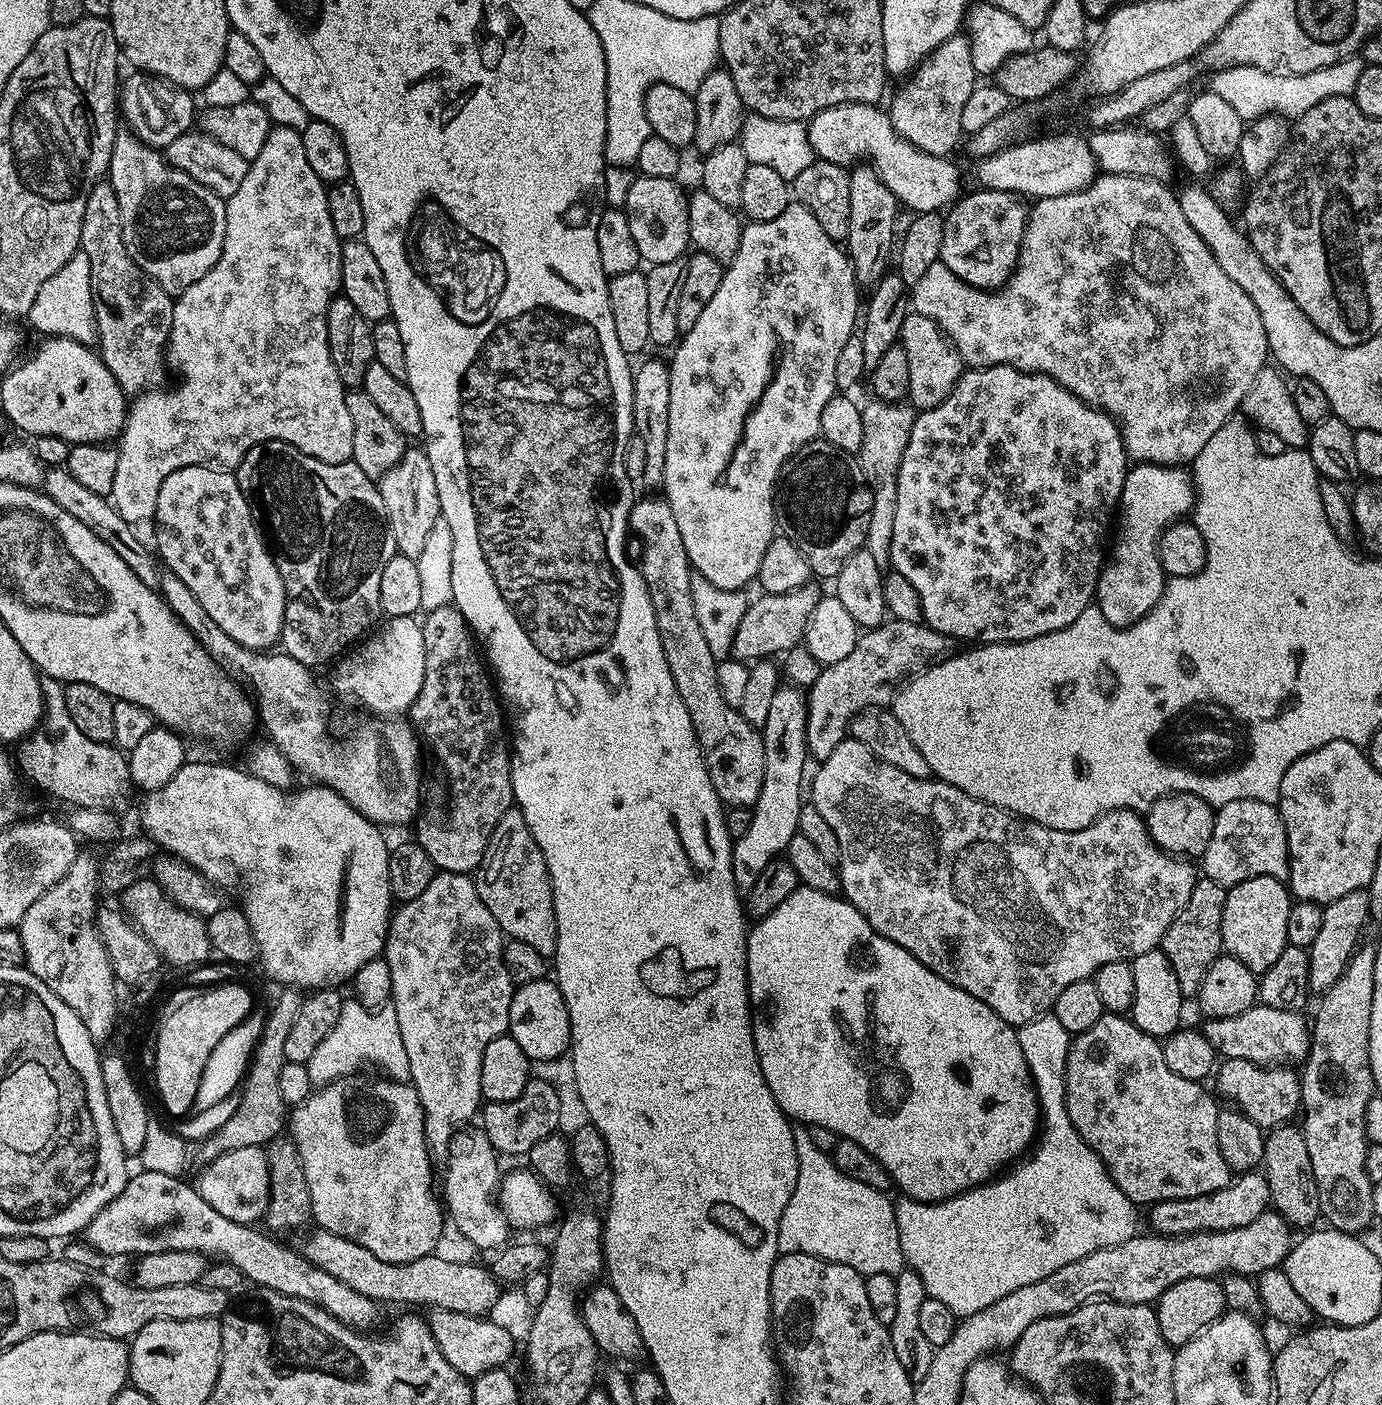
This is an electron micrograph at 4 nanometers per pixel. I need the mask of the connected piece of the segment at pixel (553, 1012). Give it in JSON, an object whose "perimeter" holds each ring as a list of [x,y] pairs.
{"perimeter":[[[545,978],[529,984],[521,984],[512,993],[510,1002],[510,1018],[507,1035],[522,1046],[529,1061],[556,1060],[567,1053],[572,1046],[572,1023],[566,1010],[566,1002],[562,998],[560,988],[555,979]]]}

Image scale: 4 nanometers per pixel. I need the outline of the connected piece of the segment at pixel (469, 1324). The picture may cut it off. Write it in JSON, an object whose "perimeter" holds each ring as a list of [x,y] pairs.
{"perimeter":[[[437,1308],[427,1313],[426,1319],[434,1334],[434,1342],[438,1342],[438,1348],[442,1350],[450,1366],[454,1366],[454,1370],[458,1370],[464,1376],[475,1378],[486,1370],[502,1368],[509,1363],[507,1360],[512,1356],[514,1339],[489,1318]]]}

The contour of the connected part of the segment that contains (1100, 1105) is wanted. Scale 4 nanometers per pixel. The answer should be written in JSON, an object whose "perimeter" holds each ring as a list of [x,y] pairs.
{"perimeter":[[[1105,1014],[1090,1026],[1090,1030],[1078,1032],[1072,1036],[1072,1045],[1066,1058],[1066,1110],[1070,1114],[1070,1122],[1074,1122],[1074,1130],[1102,1158],[1110,1178],[1130,1198],[1133,1204],[1137,1206],[1151,1206],[1160,1203],[1162,1200],[1185,1200],[1186,1198],[1198,1198],[1202,1194],[1210,1194],[1214,1190],[1222,1190],[1234,1179],[1234,1173],[1229,1168],[1226,1158],[1222,1158],[1222,1150],[1218,1150],[1218,1103],[1217,1097],[1204,1089],[1203,1083],[1191,1080],[1190,1078],[1181,1078],[1174,1074],[1170,1066],[1166,1066],[1164,1057],[1164,1045],[1157,1037],[1146,1034],[1138,1030],[1138,1026],[1124,1014]]]}

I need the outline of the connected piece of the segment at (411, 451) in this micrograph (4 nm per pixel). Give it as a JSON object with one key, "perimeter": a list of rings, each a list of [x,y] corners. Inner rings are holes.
{"perimeter":[[[418,446],[407,447],[403,458],[380,477],[378,487],[382,494],[382,506],[386,510],[390,534],[394,534],[397,553],[416,561],[418,554],[422,554],[434,522],[441,519],[438,490],[427,451]]]}

